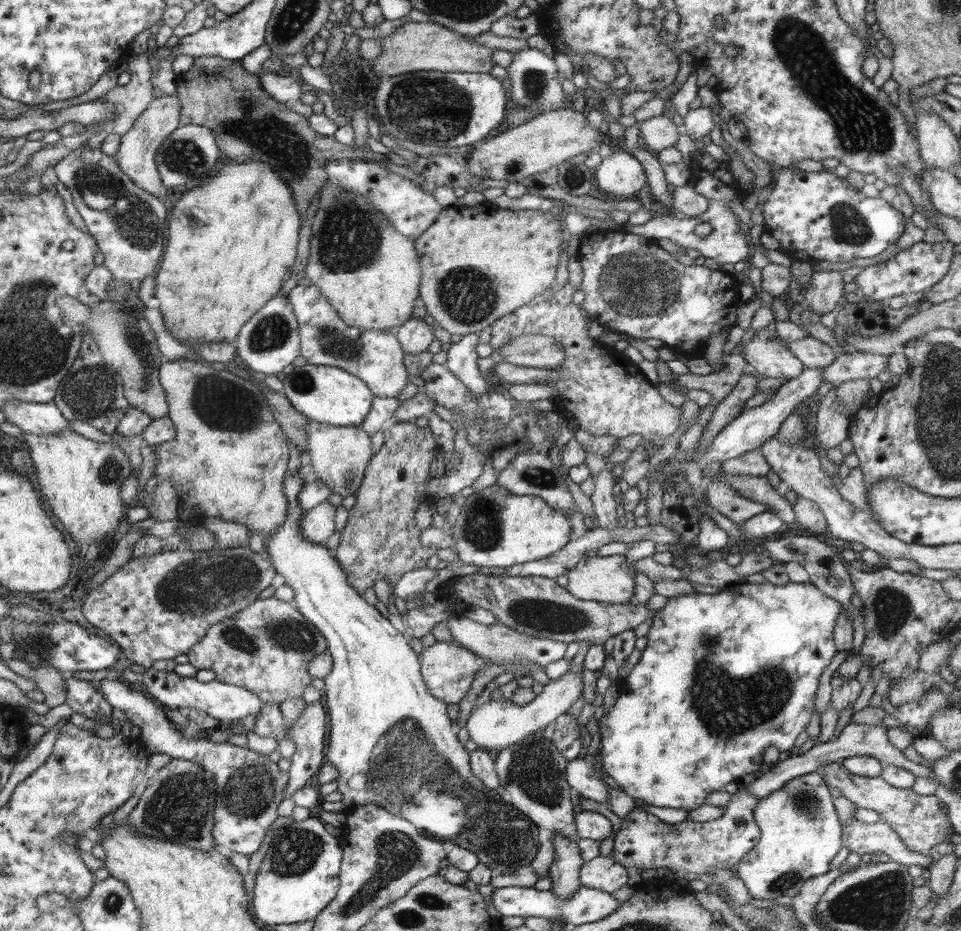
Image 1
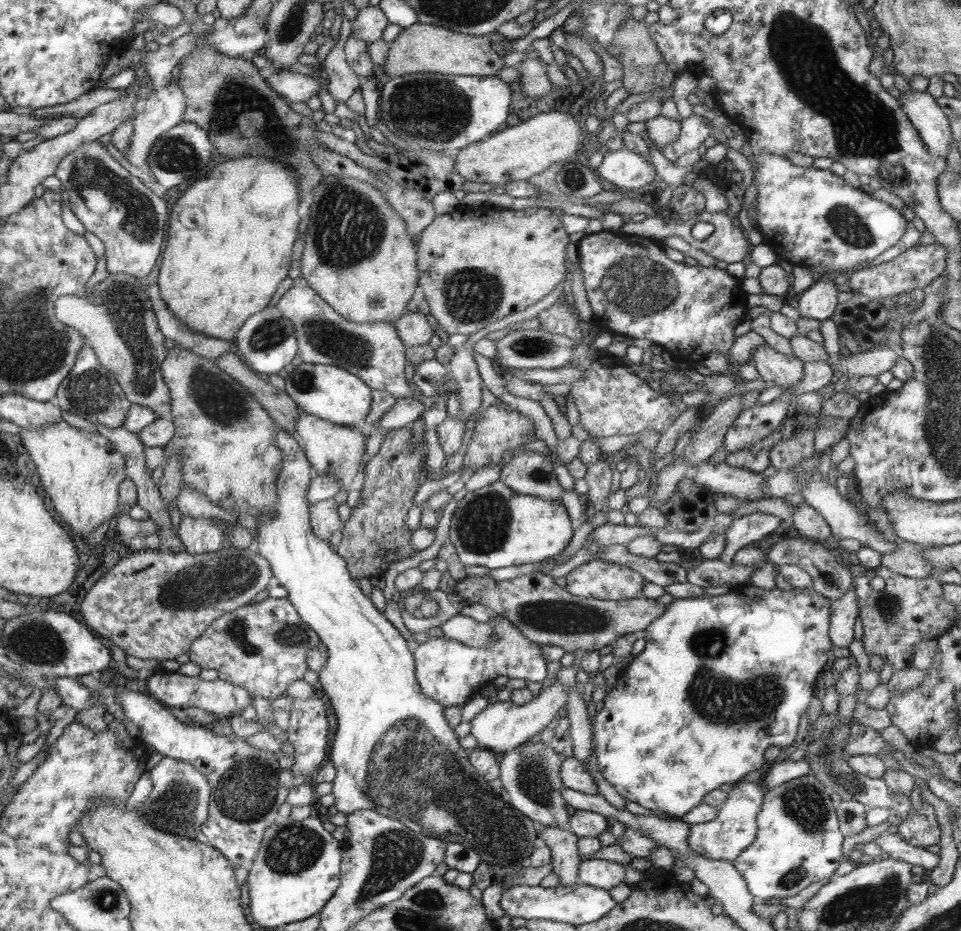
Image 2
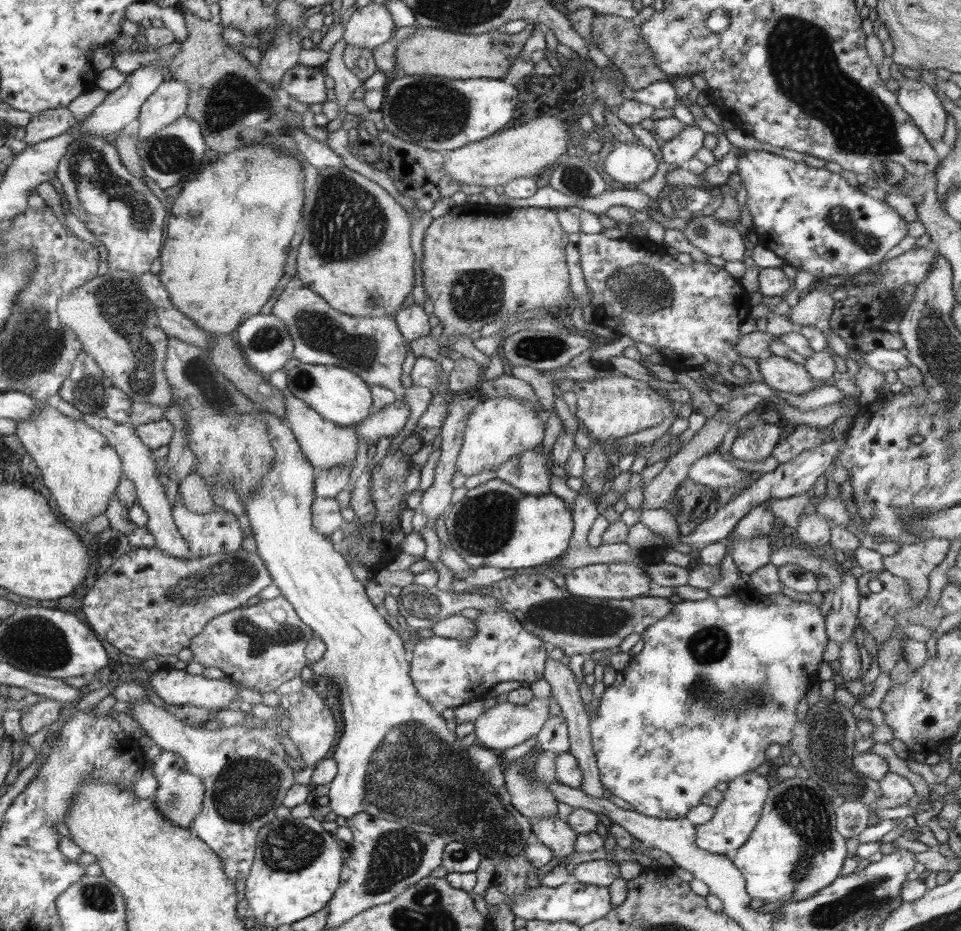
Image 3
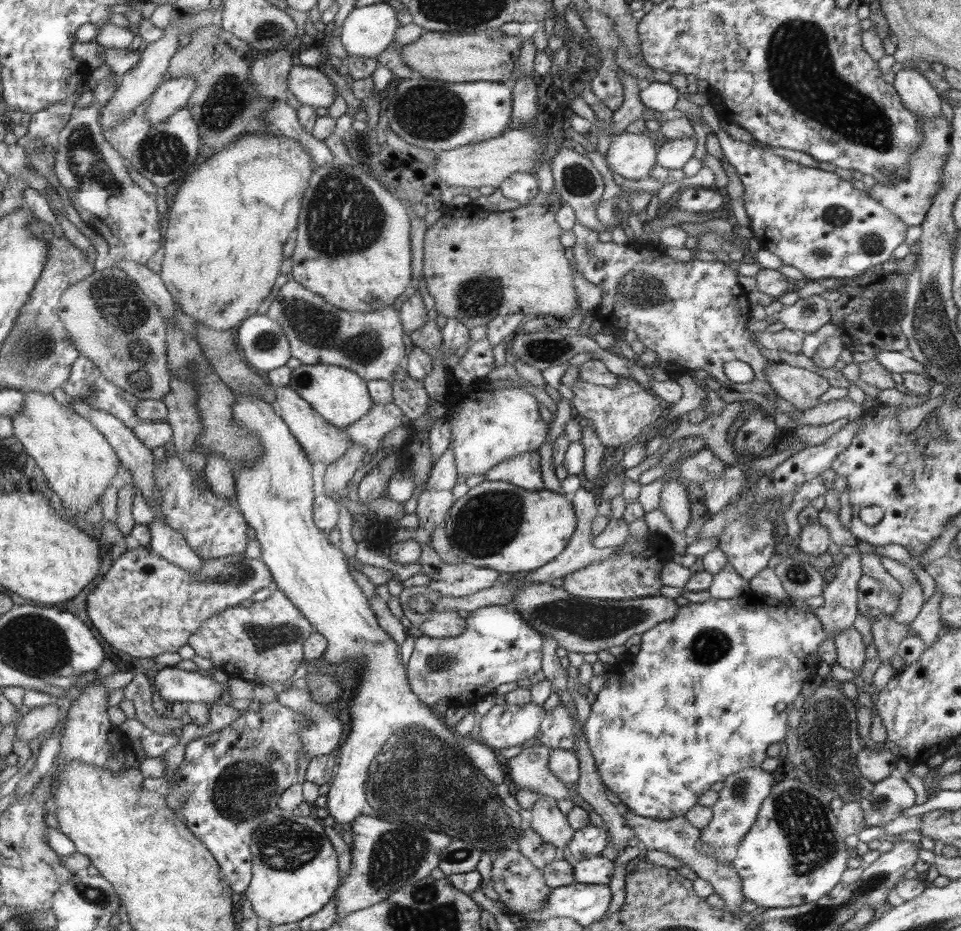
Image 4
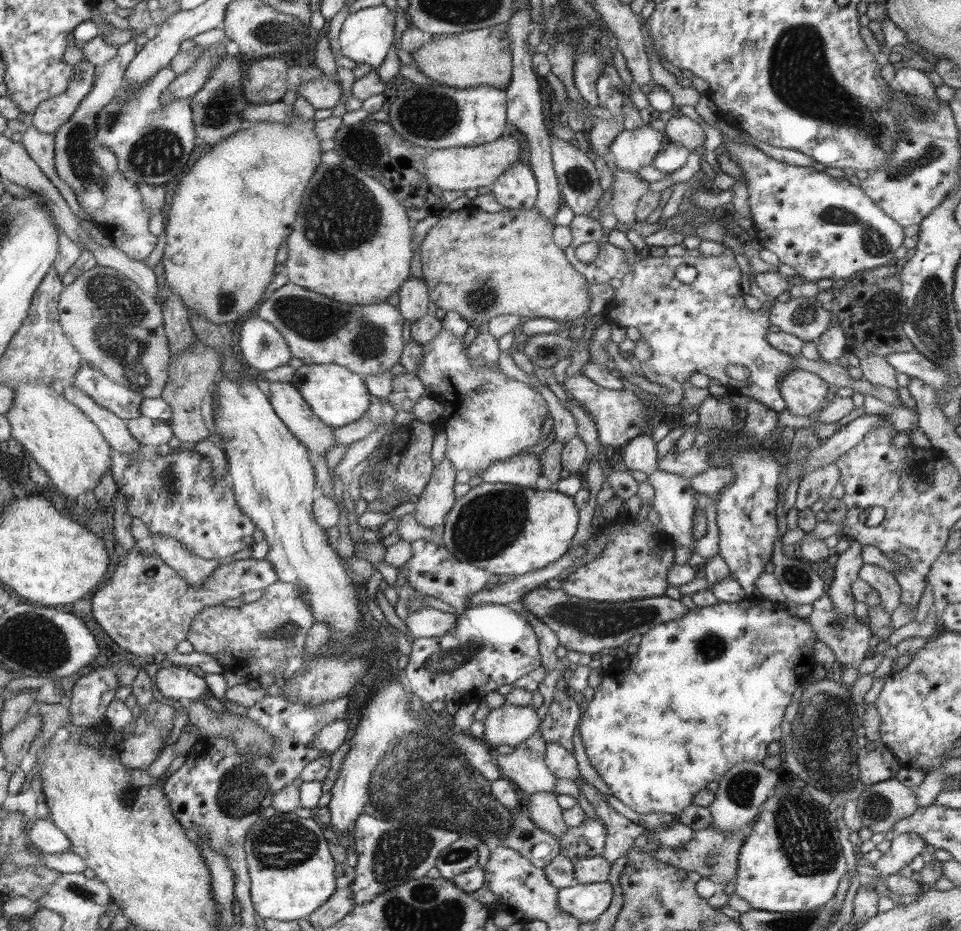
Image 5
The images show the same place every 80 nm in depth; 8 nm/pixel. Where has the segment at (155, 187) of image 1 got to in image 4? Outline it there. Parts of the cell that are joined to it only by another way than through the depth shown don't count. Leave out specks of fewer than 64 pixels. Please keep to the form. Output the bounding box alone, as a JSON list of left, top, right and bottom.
[145,76,196,125]

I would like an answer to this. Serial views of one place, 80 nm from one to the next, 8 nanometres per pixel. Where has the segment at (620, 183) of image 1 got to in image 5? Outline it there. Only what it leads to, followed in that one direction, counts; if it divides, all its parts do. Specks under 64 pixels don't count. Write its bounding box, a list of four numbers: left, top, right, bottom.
[609,123,668,173]

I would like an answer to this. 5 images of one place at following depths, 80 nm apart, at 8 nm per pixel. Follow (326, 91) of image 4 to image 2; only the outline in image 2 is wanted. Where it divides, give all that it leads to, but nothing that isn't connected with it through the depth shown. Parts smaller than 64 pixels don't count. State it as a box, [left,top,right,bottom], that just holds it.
[266,69,322,103]

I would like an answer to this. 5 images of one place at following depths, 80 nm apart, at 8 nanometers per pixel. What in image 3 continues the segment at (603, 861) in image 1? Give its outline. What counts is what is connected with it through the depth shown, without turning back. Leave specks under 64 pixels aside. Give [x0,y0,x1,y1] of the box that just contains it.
[572,858,621,888]

